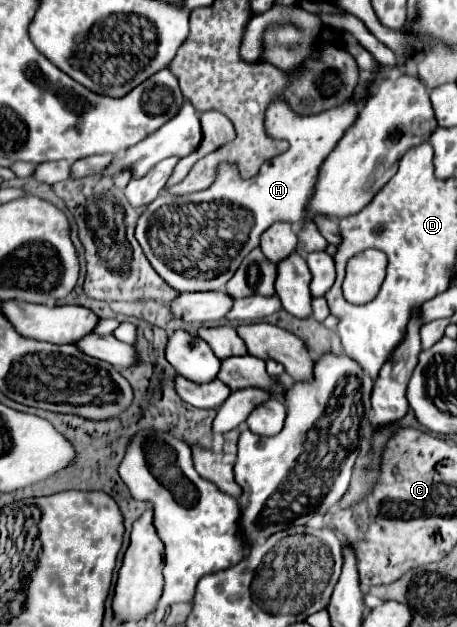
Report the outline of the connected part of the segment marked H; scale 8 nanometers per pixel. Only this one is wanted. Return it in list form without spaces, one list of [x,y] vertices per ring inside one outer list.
[[[350,98],[344,104],[338,104],[320,114],[300,116],[300,114],[292,114],[292,110],[284,106],[284,102],[272,102],[266,114],[266,130],[272,136],[286,138],[290,142],[290,148],[284,154],[264,162],[260,172],[250,180],[238,178],[236,168],[232,166],[220,166],[218,178],[208,190],[188,194],[188,196],[172,196],[164,192],[152,204],[148,204],[142,216],[138,218],[136,240],[140,242],[152,268],[178,292],[196,292],[196,290],[202,292],[202,290],[224,288],[226,282],[232,278],[232,274],[238,270],[242,258],[246,258],[248,252],[258,246],[260,234],[268,226],[272,226],[272,222],[284,220],[284,222],[292,222],[294,228],[298,228],[298,224],[302,222],[308,210],[308,202],[314,196],[314,186],[318,182],[318,172],[322,162],[334,150],[334,146],[346,134],[346,130],[356,122],[360,104],[362,102],[356,104],[356,98]]]

